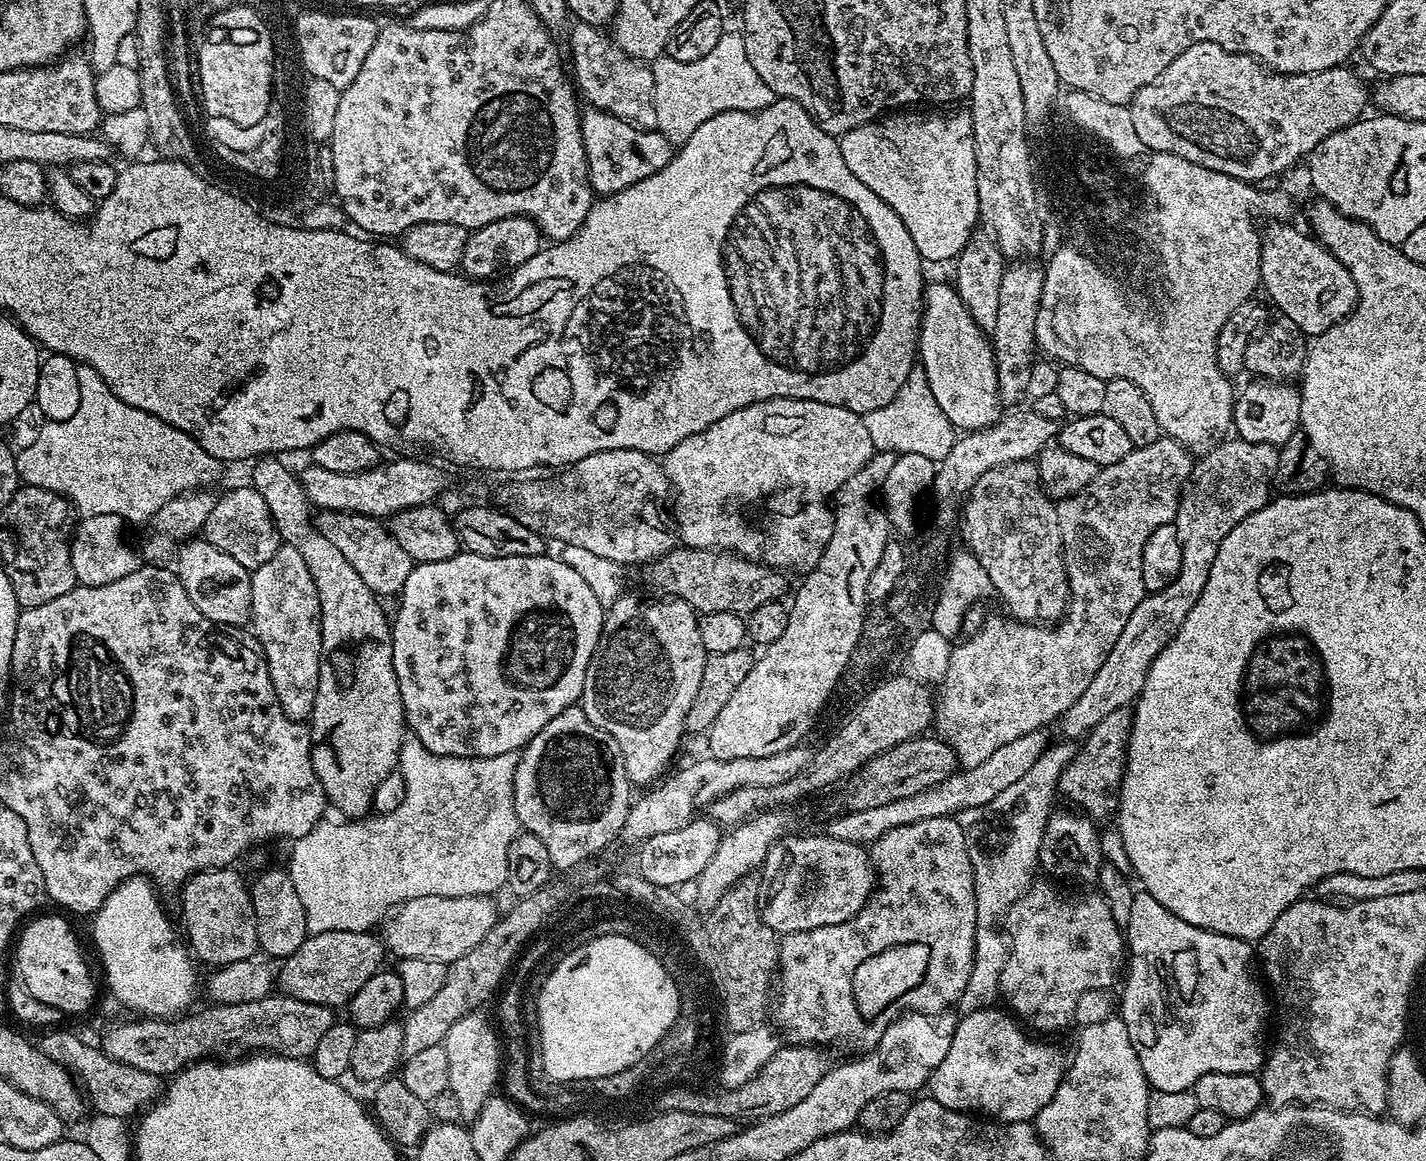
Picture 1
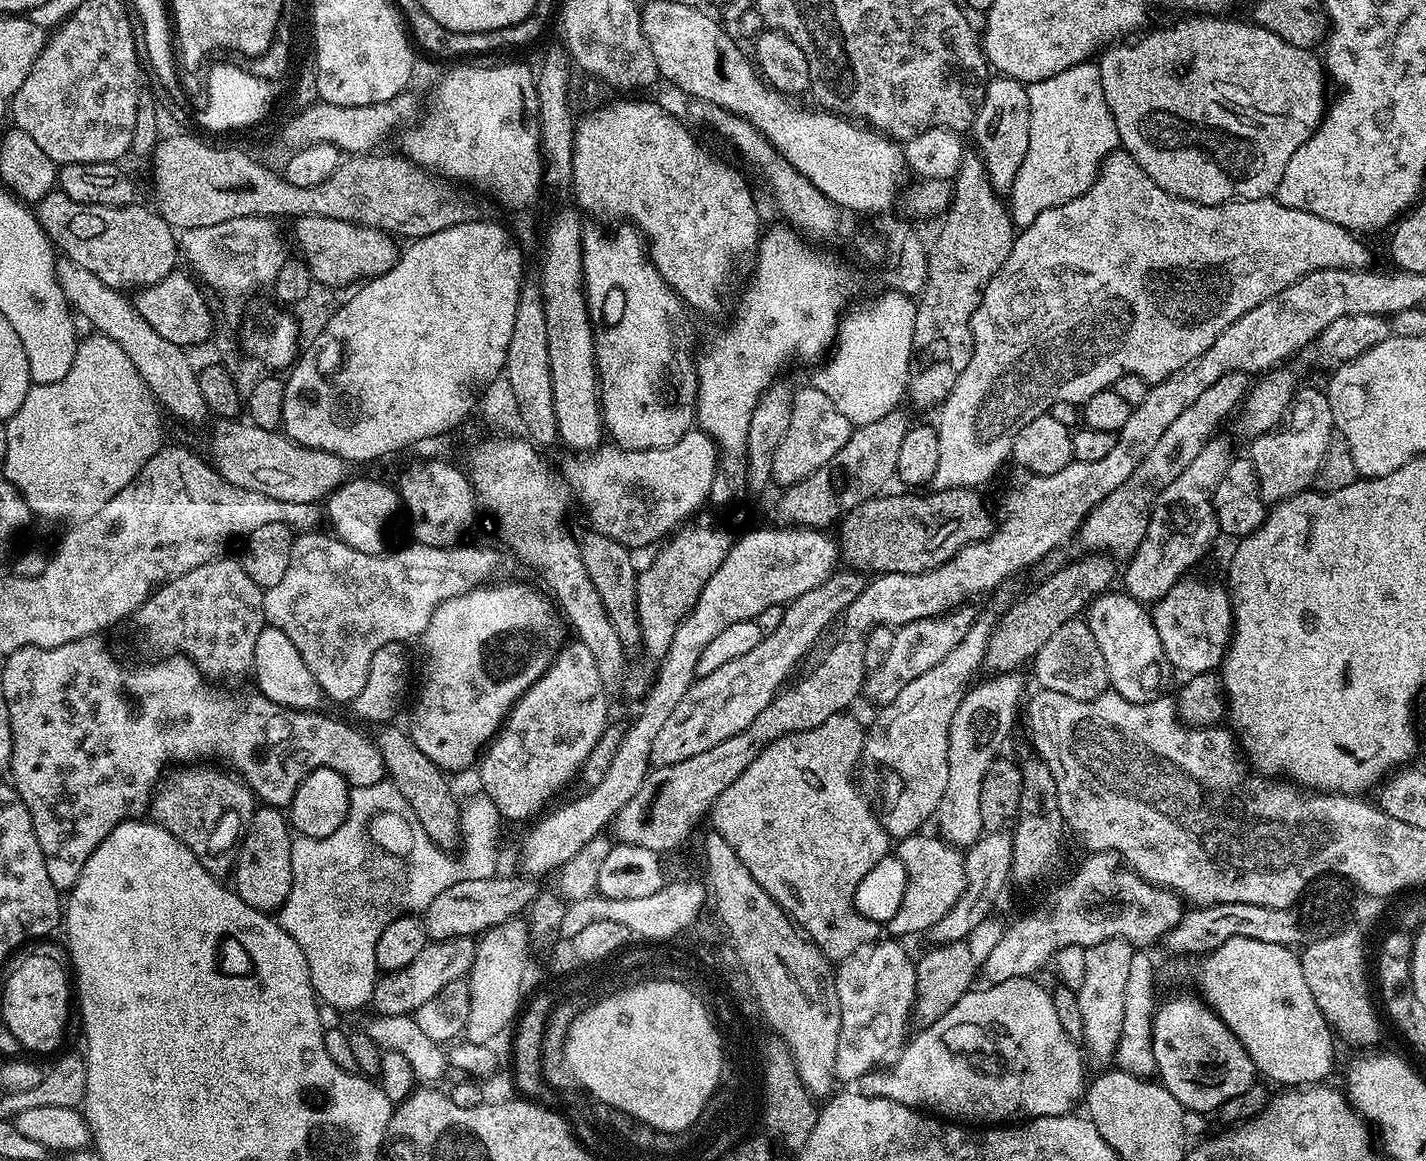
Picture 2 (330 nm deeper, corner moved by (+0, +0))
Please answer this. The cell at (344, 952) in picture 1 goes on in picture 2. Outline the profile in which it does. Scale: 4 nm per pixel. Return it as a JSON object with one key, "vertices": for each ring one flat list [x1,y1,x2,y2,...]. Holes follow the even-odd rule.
{"vertices":[[495,876,490,879,464,879,447,887,424,910,425,931,435,941,456,937,473,937,502,922,525,913,542,888,537,879,516,876]]}

